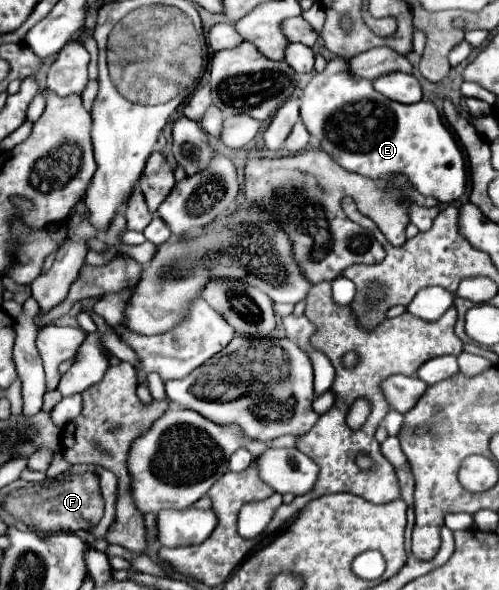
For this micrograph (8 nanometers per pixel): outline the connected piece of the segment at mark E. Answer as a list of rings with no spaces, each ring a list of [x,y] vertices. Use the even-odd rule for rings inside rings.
[[[335,57],[327,61],[325,71],[313,75],[303,91],[301,121],[319,147],[347,171],[373,179],[403,173],[421,195],[431,195],[441,203],[459,199],[465,191],[463,155],[435,105],[429,101],[413,105],[389,101],[373,89],[369,79],[349,71],[349,59]]]

